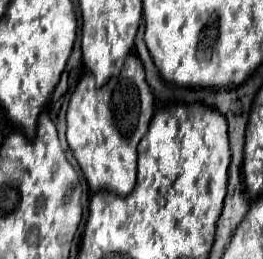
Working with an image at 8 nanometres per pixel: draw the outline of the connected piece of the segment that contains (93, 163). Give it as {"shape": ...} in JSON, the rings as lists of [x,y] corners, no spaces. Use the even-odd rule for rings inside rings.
{"shape":[[[132,53],[120,75],[110,77],[102,87],[94,87],[94,77],[84,73],[78,81],[66,111],[66,139],[84,171],[92,193],[106,189],[120,197],[128,195],[136,183],[136,147],[148,131],[154,115],[154,95],[146,83],[144,67]]]}

